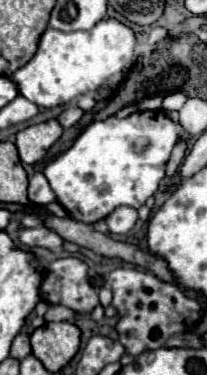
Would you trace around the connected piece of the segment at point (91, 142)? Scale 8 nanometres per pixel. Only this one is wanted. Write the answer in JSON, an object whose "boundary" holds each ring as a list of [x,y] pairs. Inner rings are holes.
{"boundary":[[[162,110],[134,112],[126,118],[110,116],[92,122],[62,156],[44,168],[44,176],[56,200],[74,220],[94,224],[118,206],[140,208],[158,190],[170,152],[182,132],[182,126],[166,118]]]}

